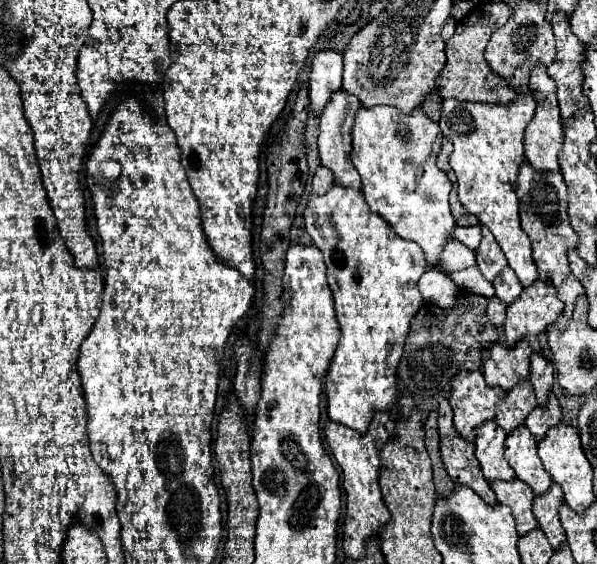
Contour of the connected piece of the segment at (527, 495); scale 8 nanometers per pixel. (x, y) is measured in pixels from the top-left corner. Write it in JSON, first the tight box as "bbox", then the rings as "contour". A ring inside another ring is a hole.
{"bbox":[489,479,537,535],"contour":[[[519,479],[493,481],[489,485],[495,491],[497,501],[511,507],[519,535],[525,535],[537,527],[537,519],[531,513],[531,503],[533,503],[535,493],[523,481],[519,481]]]}

